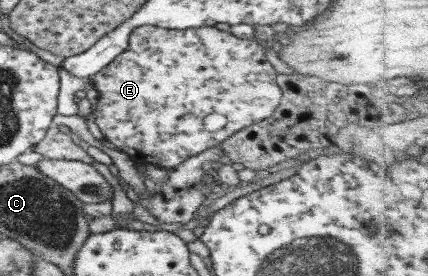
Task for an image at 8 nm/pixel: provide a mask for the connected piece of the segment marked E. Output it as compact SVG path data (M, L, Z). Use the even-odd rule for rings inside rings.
M144 25L138 27L133 31L128 47L120 53L114 61L111 61L105 68L102 68L96 75L93 75L93 87L98 92L98 105L96 105L96 111L94 111L94 117L96 125L98 125L100 131L104 135L104 139L110 141L112 145L116 145L120 151L128 151L128 149L134 149L142 155L148 155L148 157L154 157L158 159L156 165L165 168L173 168L180 165L188 157L192 157L198 154L210 153L213 151L220 142L228 139L231 135L234 135L240 129L244 129L249 125L258 123L267 117L270 117L276 108L281 103L282 90L276 83L276 70L273 65L268 62L266 54L264 54L264 43L253 39L239 39L229 33L229 31L220 31L216 27L200 27L200 29L184 29L184 31L163 29L155 27L154 25ZM210 113L221 113L226 117L227 123L218 131L210 132L204 128L204 119L210 115Z

